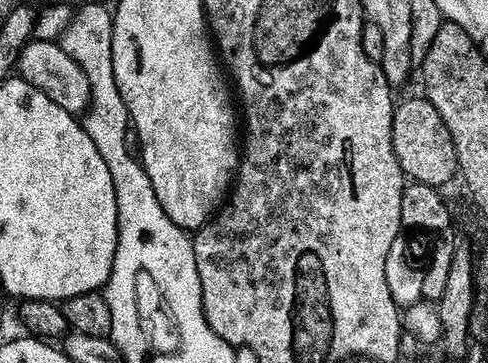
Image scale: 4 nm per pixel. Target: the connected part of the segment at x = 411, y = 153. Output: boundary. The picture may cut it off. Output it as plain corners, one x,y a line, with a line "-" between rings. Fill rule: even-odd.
424,96
410,98
394,111
392,144
396,160
406,176
417,185
443,189
459,175
456,144
448,132
448,124
436,112
436,108

